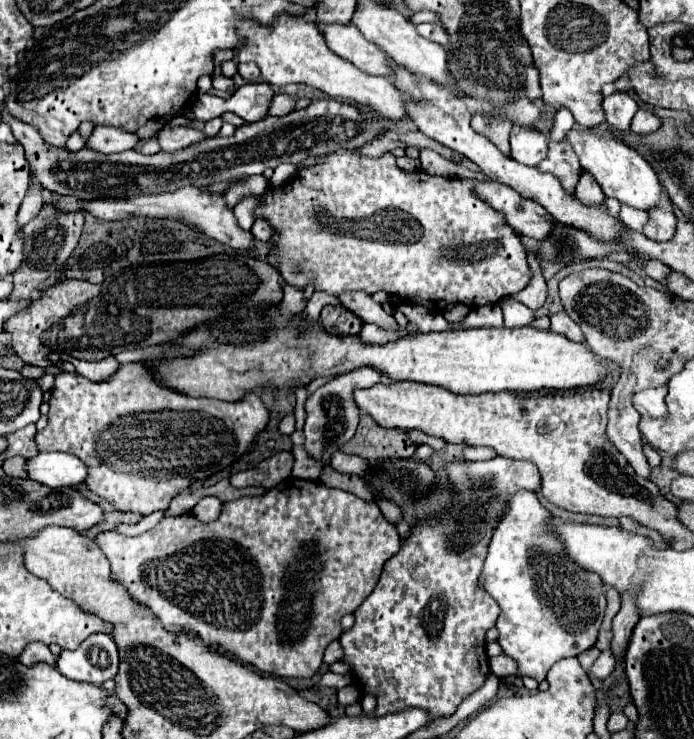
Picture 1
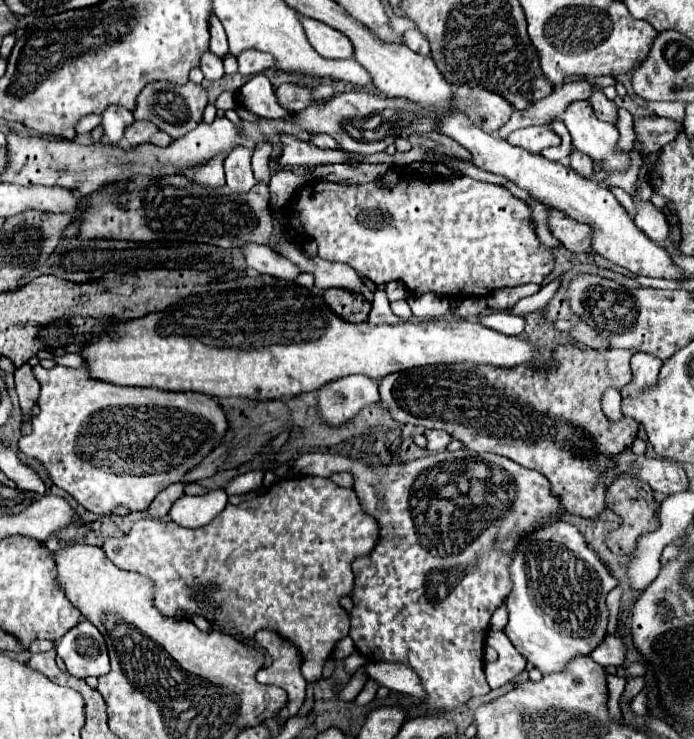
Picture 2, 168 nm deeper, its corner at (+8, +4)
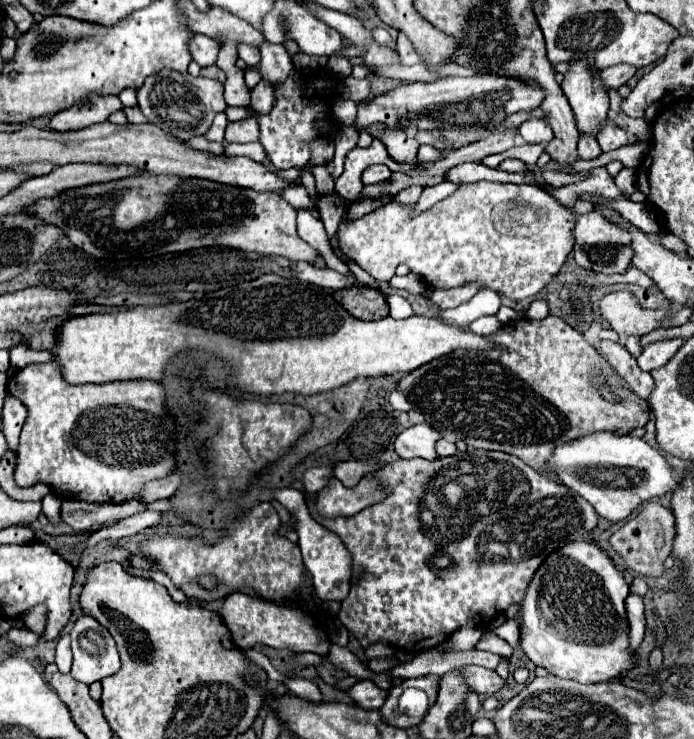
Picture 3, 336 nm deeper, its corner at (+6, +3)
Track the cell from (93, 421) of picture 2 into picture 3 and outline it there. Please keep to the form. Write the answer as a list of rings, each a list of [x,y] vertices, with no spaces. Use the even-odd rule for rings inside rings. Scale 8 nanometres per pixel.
[[[48,361],[48,363],[32,363],[32,365],[26,365],[24,369],[18,369],[8,379],[6,391],[8,391],[8,395],[20,399],[28,409],[28,417],[26,417],[24,429],[20,433],[20,445],[16,451],[16,469],[14,469],[14,479],[20,487],[32,487],[36,483],[46,483],[46,485],[50,485],[50,489],[54,493],[62,493],[68,499],[80,499],[80,501],[88,501],[88,503],[116,503],[116,501],[128,499],[134,493],[138,493],[146,481],[166,477],[174,471],[174,441],[172,441],[172,451],[170,451],[170,441],[168,441],[170,417],[164,413],[164,387],[160,383],[154,383],[148,379],[130,379],[130,381],[110,381],[110,383],[68,385],[62,379],[58,363]]]

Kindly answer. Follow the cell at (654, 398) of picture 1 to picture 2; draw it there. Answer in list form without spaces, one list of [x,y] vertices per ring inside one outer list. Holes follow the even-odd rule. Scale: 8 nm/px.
[[[634,354],[632,356],[632,382],[620,390],[622,398],[630,398],[634,394],[644,392],[646,388],[656,386],[658,382],[658,372],[660,372],[662,360],[646,354]]]

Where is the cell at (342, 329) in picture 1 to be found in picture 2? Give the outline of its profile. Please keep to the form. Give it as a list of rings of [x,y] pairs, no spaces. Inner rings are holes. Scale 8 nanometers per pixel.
[[[332,288],[330,292],[324,292],[324,300],[336,316],[340,316],[342,320],[354,322],[354,324],[364,322],[372,308],[370,302],[364,300],[362,296],[350,296],[350,292],[342,292],[336,288]]]

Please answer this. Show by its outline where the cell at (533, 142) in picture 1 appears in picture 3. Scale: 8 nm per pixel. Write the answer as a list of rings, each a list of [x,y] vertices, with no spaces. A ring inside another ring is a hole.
[[[528,119],[524,125],[520,125],[520,137],[526,143],[546,145],[548,141],[552,141],[554,133],[548,127],[548,121],[546,119]]]

